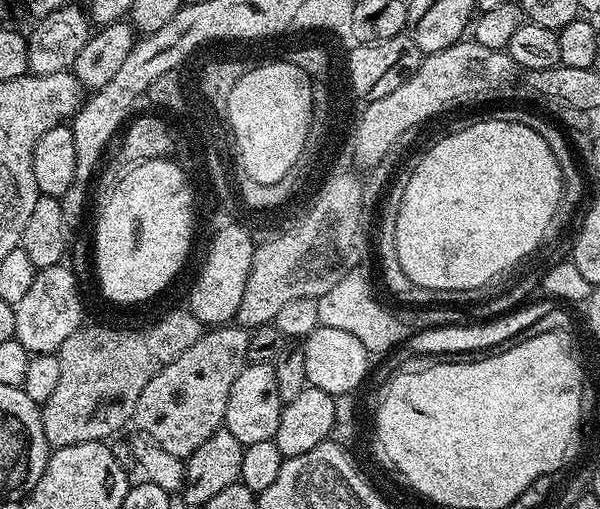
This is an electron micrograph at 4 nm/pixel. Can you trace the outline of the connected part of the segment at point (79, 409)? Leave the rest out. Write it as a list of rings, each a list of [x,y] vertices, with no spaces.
[[[187,308],[162,315],[149,330],[115,330],[112,326],[88,325],[81,325],[74,336],[68,337],[61,344],[58,351],[58,384],[54,387],[50,400],[42,403],[42,432],[52,448],[79,442],[102,442],[119,435],[123,431],[120,429],[127,422],[133,421],[142,388],[146,388],[146,384],[150,384],[150,380],[154,380],[154,376],[158,376],[158,372],[162,372],[166,364],[182,356],[186,348],[193,346],[206,333],[204,323],[198,321]]]

